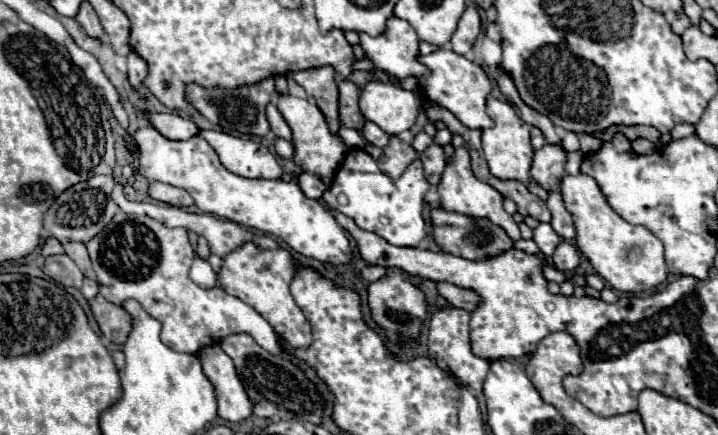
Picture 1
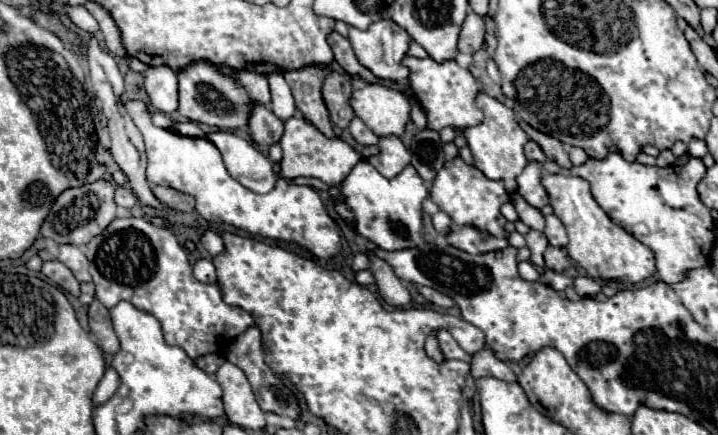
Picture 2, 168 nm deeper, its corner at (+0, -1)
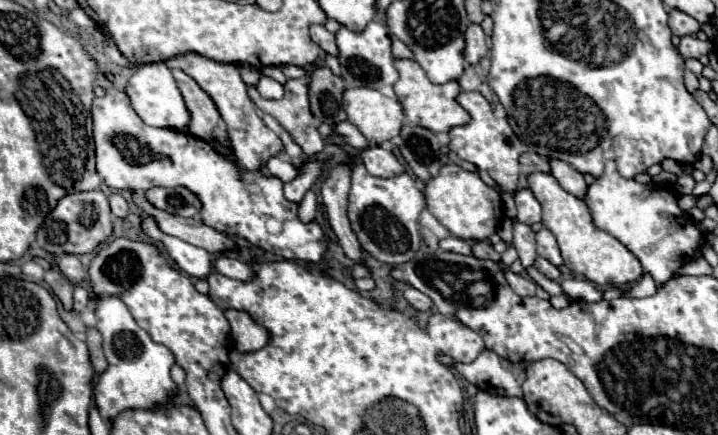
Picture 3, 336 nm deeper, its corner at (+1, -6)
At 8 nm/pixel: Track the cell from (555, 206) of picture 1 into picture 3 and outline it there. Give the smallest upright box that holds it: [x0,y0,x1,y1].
[536,229,562,267]

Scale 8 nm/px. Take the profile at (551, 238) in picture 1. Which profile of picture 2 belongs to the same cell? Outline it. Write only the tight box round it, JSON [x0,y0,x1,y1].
[525,230,549,266]

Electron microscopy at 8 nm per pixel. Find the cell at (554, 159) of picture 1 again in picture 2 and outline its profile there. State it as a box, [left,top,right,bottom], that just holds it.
[517,160,549,208]

